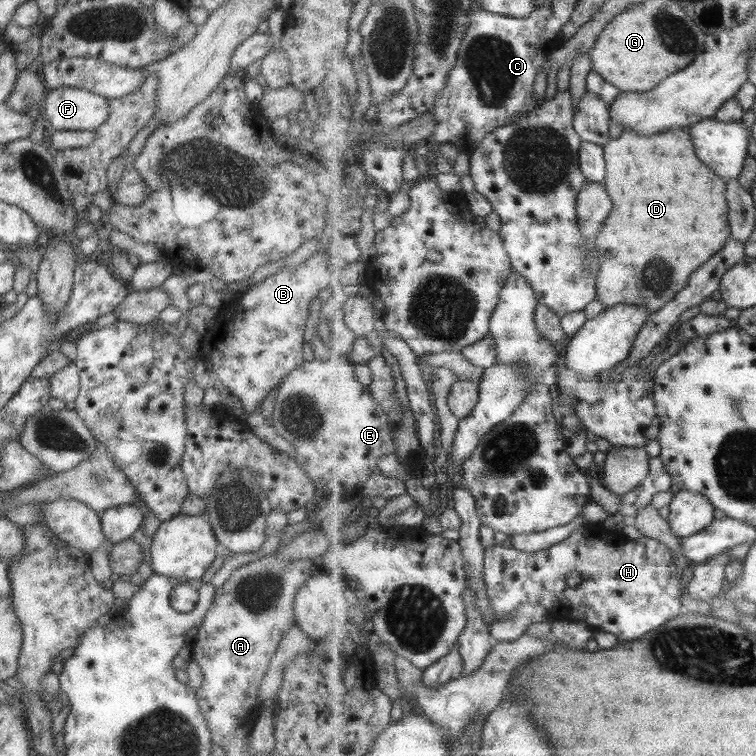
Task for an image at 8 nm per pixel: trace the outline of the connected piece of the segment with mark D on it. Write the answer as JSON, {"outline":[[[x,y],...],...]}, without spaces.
{"outline":[[[674,127],[663,133],[657,133],[653,136],[643,136],[632,130],[626,130],[619,137],[611,139],[605,146],[606,160],[606,179],[604,185],[608,193],[615,202],[615,210],[611,212],[611,218],[607,218],[607,224],[598,232],[595,238],[596,250],[598,250],[599,270],[596,274],[596,285],[598,286],[598,300],[606,308],[615,307],[618,305],[631,304],[635,306],[645,307],[649,313],[661,311],[663,306],[666,306],[673,300],[681,290],[685,289],[690,281],[691,275],[700,266],[703,266],[710,258],[713,258],[720,250],[723,250],[724,244],[729,242],[732,237],[732,228],[729,220],[729,206],[725,200],[725,184],[726,178],[717,176],[711,167],[698,157],[695,150],[695,145],[689,131],[689,127],[678,128]]]}

